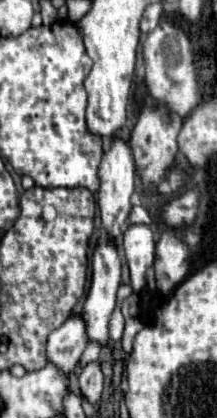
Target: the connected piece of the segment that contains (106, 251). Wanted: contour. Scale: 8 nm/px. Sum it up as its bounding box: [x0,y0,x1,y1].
[83,239,121,345]

